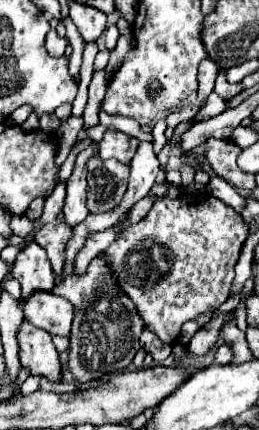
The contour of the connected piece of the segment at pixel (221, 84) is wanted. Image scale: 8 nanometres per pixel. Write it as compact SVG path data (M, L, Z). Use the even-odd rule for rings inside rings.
M219 70L219 76L215 80L215 92L221 96L221 98L235 98L237 94L243 92L243 84L229 84L227 78L225 78L225 70Z

